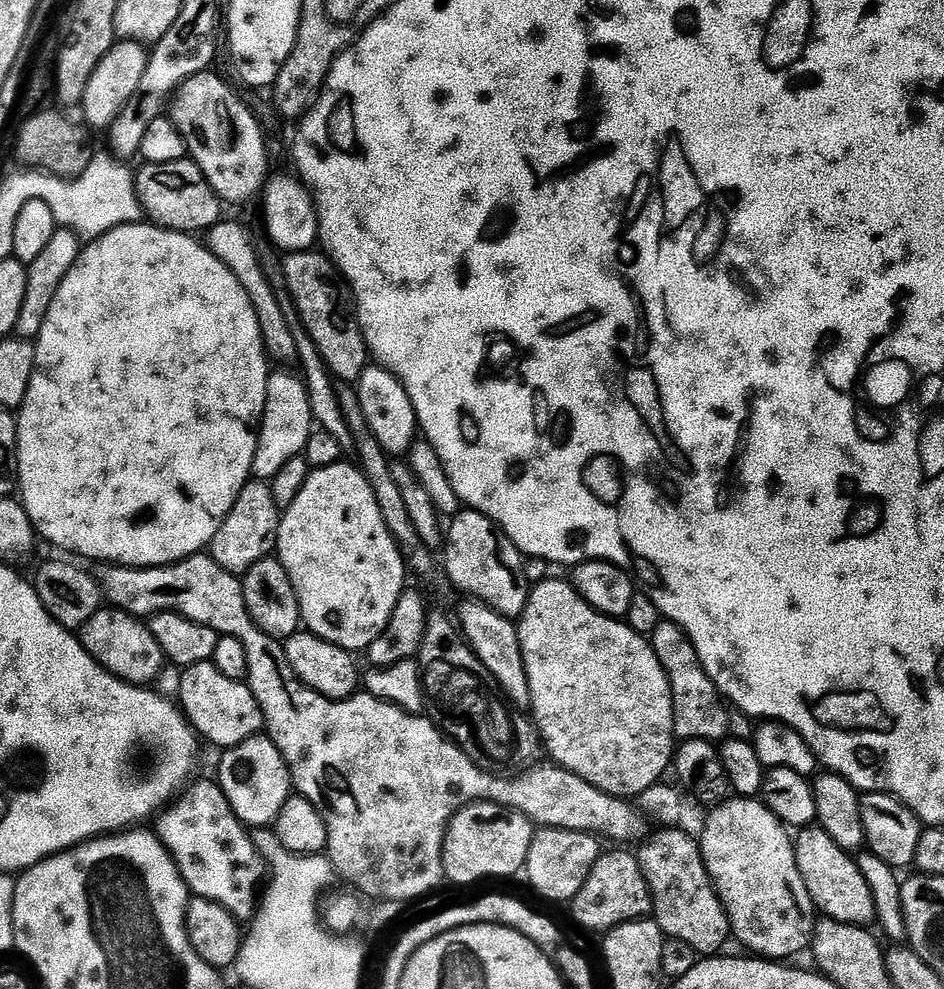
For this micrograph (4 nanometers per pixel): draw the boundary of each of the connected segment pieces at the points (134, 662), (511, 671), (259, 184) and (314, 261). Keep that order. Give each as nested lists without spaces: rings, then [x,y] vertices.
[[[101,607],[90,618],[90,622],[78,629],[80,645],[94,657],[100,665],[119,680],[133,686],[151,685],[151,680],[166,667],[164,651],[158,646],[152,631],[143,619],[131,616],[120,608]]]
[[[470,598],[464,603],[466,604],[460,608],[460,620],[464,623],[464,628],[462,626],[463,639],[474,653],[475,659],[483,664],[489,677],[498,685],[499,691],[517,709],[518,707],[527,709],[531,705],[532,695],[520,649],[520,633],[517,625],[509,617],[498,614],[477,600]]]
[[[199,72],[180,83],[170,100],[170,119],[182,134],[187,155],[203,170],[216,195],[221,201],[238,204],[261,195],[270,175],[268,148],[255,114],[214,73]]]
[[[316,250],[307,252],[289,252],[283,257],[284,279],[288,284],[288,292],[292,295],[292,304],[312,339],[318,355],[324,359],[324,364],[337,376],[336,380],[355,385],[362,374],[370,367],[368,347],[356,321],[353,309],[344,305],[340,292],[328,279],[334,276],[331,260]]]

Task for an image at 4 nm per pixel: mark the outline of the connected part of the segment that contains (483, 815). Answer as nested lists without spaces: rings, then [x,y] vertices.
[[[491,802],[468,804],[448,823],[448,832],[444,835],[444,875],[456,884],[472,884],[487,876],[512,876],[527,865],[533,835],[532,821],[521,812],[513,812],[510,808]]]

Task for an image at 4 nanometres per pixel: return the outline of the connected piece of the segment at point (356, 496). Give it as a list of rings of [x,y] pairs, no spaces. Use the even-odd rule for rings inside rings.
[[[341,462],[334,466],[326,466],[325,468],[309,471],[306,486],[302,486],[298,498],[294,498],[294,502],[289,508],[283,509],[274,552],[282,562],[286,574],[290,574],[290,582],[294,582],[294,594],[298,594],[298,606],[300,607],[300,619],[303,627],[334,646],[344,648],[347,652],[353,654],[360,654],[372,645],[374,638],[378,638],[383,634],[390,622],[390,614],[394,614],[394,606],[398,606],[398,598],[403,594],[406,587],[406,581],[404,581],[406,561],[401,553],[401,548],[383,520],[383,511],[379,509],[370,482],[367,481],[367,478],[355,463],[352,463],[353,465],[348,463]]]

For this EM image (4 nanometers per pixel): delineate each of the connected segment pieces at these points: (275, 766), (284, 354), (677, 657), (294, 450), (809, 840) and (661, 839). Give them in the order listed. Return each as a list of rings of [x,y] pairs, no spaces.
[[[261,734],[246,738],[238,746],[227,749],[220,760],[220,776],[218,783],[220,789],[226,794],[230,802],[232,812],[240,819],[240,823],[249,829],[255,830],[271,825],[275,821],[276,815],[280,812],[284,803],[288,801],[289,796],[293,795],[292,776],[288,773],[288,763],[282,758],[278,746],[269,740],[267,735]]]
[[[222,220],[207,233],[206,246],[225,266],[238,278],[238,282],[246,290],[254,310],[258,314],[258,326],[264,339],[264,350],[268,353],[269,361],[278,363],[280,366],[290,366],[296,360],[296,336],[292,333],[292,328],[288,325],[288,316],[284,313],[284,308],[280,305],[280,300],[276,297],[273,281],[266,278],[262,271],[260,260],[253,237],[250,238],[247,230],[236,222]]]
[[[662,622],[658,626],[658,630],[654,630],[650,643],[658,662],[662,662],[662,670],[670,682],[677,741],[723,741],[729,735],[729,705],[726,703],[725,697],[721,696],[720,689],[712,681],[710,674],[706,674],[706,670],[698,658],[698,650],[694,650],[694,642],[678,625]]]
[[[276,370],[268,378],[268,397],[264,407],[264,418],[260,422],[260,430],[256,438],[256,453],[252,463],[252,476],[260,482],[270,482],[296,456],[303,453],[308,444],[309,438],[312,437],[314,425],[312,425],[312,400],[308,397],[308,388],[296,376],[290,376],[289,371]]]
[[[816,826],[804,830],[795,837],[796,861],[798,870],[806,882],[806,890],[812,903],[827,919],[843,924],[868,926],[877,919],[874,894],[862,874],[859,863],[843,848],[825,834],[824,829]]]
[[[665,827],[663,830],[654,831],[656,833],[652,837],[649,835],[639,845],[641,846],[640,852],[638,851],[640,869],[652,895],[651,915],[657,926],[664,931],[665,937],[669,941],[681,940],[686,947],[701,952],[699,954],[701,957],[708,958],[725,951],[724,943],[732,936],[732,924],[728,921],[728,915],[724,913],[724,907],[719,894],[716,893],[716,887],[712,885],[712,879],[708,877],[708,871],[700,853],[699,839],[695,835],[687,836],[682,831],[679,827]]]

